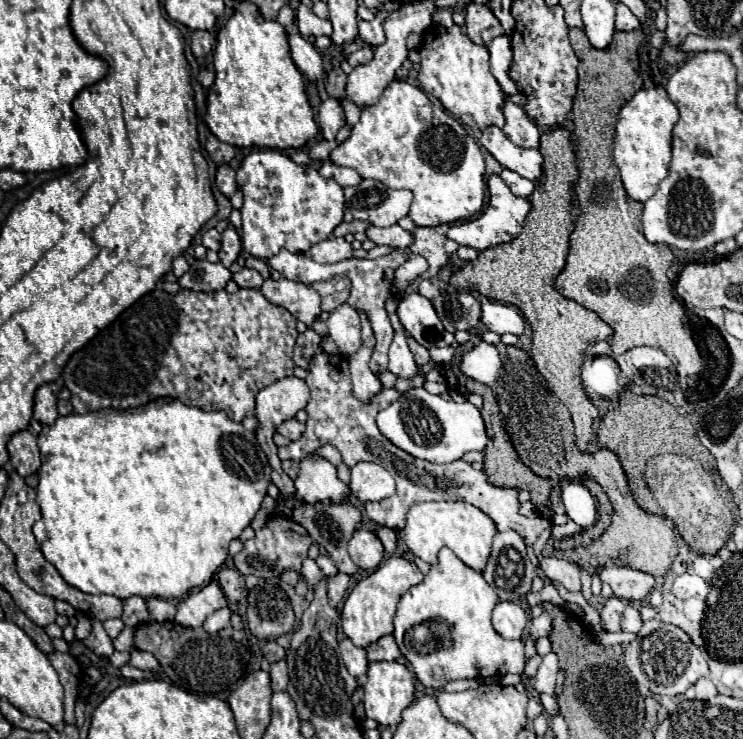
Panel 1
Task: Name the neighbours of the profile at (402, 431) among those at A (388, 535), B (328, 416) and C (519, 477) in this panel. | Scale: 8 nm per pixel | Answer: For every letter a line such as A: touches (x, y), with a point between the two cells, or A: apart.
A: apart
B: touches (400, 447)
C: touches (485, 430)

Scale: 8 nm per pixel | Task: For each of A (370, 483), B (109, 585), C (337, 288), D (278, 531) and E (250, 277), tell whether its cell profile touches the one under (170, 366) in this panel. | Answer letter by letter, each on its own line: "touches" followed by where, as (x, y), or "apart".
A: apart
B: touches (162, 397)
C: apart
D: apart
E: touches (249, 288)

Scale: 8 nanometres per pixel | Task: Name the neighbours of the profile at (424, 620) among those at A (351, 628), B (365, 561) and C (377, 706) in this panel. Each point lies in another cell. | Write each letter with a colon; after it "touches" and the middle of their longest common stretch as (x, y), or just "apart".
A: touches (395, 616)
B: apart
C: touches (410, 670)

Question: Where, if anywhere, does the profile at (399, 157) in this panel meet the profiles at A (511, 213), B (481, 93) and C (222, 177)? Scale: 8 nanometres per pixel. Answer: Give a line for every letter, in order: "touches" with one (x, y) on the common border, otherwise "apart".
A: touches (461, 221)
B: touches (453, 116)
C: apart

